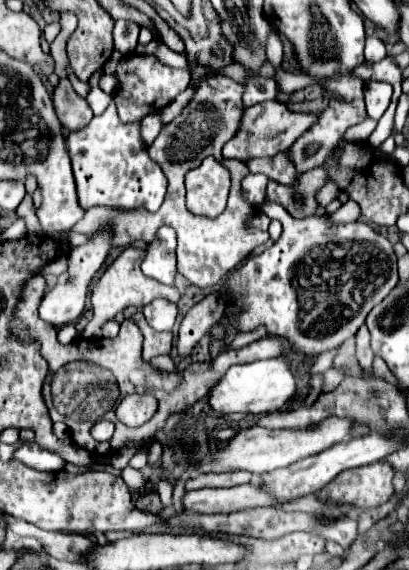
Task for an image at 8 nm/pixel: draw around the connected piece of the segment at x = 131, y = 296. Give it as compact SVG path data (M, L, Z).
M128 246L116 260L114 264L102 274L102 278L96 282L94 290L92 290L92 310L94 310L94 318L90 320L90 324L84 328L82 336L84 338L98 338L100 336L100 328L104 322L112 320L118 312L134 306L134 308L144 308L146 304L150 304L156 298L166 298L170 302L178 302L180 300L180 290L176 286L164 286L152 278L142 276L140 264L144 260L144 250L140 248L132 248Z

